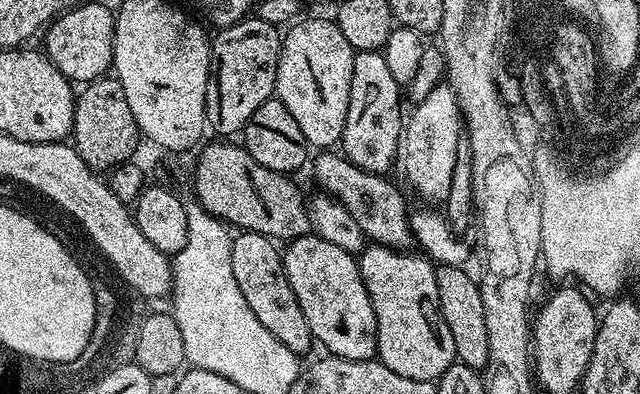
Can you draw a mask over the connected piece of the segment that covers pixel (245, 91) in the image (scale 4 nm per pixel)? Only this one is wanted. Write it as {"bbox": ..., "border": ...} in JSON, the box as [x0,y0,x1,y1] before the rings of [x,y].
{"bbox":[205,17,282,137],"border":[[[246,17],[233,23],[230,27],[222,27],[214,34],[211,39],[211,58],[209,60],[209,84],[207,85],[207,101],[205,102],[205,122],[210,128],[213,127],[218,131],[218,136],[233,137],[233,134],[244,132],[247,121],[251,117],[251,113],[255,113],[255,109],[259,109],[259,105],[263,105],[263,101],[274,98],[275,88],[277,86],[277,62],[281,56],[281,40],[282,32],[279,30],[278,24],[268,23],[260,17]]]}

